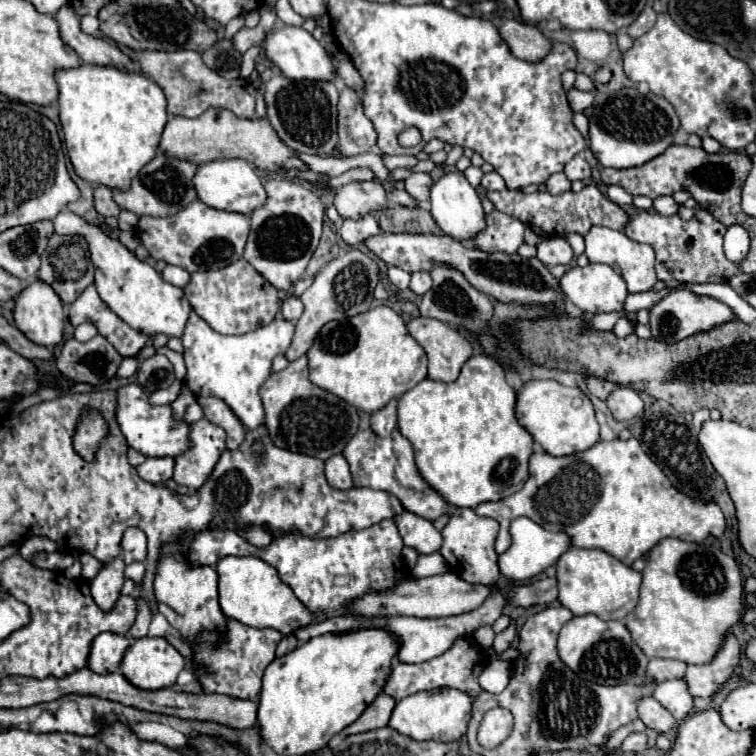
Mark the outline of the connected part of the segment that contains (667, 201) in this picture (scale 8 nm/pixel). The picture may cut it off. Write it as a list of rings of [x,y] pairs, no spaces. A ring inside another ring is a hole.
[[[660,196],[653,200],[653,208],[659,214],[670,216],[677,212],[677,204],[673,202],[672,196]]]

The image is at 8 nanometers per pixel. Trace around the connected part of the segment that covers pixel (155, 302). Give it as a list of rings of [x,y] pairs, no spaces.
[[[63,210],[53,218],[53,224],[55,224],[57,234],[71,234],[71,236],[83,234],[87,238],[89,256],[91,256],[91,262],[95,266],[97,292],[99,292],[101,300],[121,320],[125,320],[131,328],[135,328],[147,336],[155,336],[155,334],[165,334],[169,338],[183,336],[187,318],[191,314],[191,306],[189,306],[189,300],[185,298],[181,288],[161,280],[161,274],[155,272],[153,266],[137,260],[133,256],[133,252],[129,252],[119,240],[109,238],[103,232],[103,228],[85,222],[81,216],[77,216],[69,210]]]

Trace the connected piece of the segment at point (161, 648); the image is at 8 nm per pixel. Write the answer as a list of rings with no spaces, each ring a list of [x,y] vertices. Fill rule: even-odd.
[[[139,638],[139,640],[135,640],[135,644],[129,646],[129,650],[125,652],[123,662],[121,662],[121,674],[133,686],[137,686],[141,690],[171,688],[183,668],[185,668],[185,658],[165,638]]]

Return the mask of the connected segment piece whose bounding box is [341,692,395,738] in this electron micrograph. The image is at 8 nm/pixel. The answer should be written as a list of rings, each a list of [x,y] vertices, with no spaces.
[[[379,692],[377,698],[365,708],[365,712],[353,724],[349,724],[347,728],[341,730],[341,738],[387,726],[393,708],[395,708],[395,700],[391,696],[385,696],[383,692]]]

